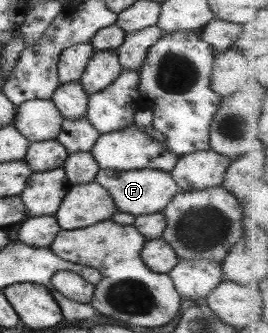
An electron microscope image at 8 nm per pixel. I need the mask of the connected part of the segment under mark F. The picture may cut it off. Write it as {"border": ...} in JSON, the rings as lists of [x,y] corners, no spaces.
{"border":[[[102,168],[96,172],[94,182],[98,183],[103,189],[106,189],[106,192],[114,202],[117,216],[127,217],[128,219],[142,214],[161,212],[170,203],[170,199],[176,193],[179,193],[179,188],[169,173],[152,168],[121,172]]]}

